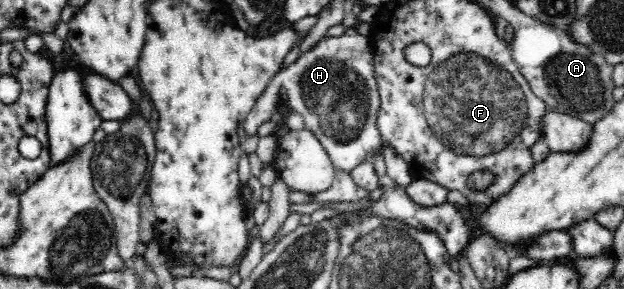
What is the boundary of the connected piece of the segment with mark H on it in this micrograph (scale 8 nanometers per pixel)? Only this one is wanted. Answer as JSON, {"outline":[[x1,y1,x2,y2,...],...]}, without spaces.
{"outline":[[352,33,337,38,327,37,272,77,242,125,244,130,248,136,257,134,262,124,272,120,282,87,288,96,287,103,304,118,305,128,319,138,335,170,349,173,370,150,382,145,376,125,381,101,372,60,372,46]]}

